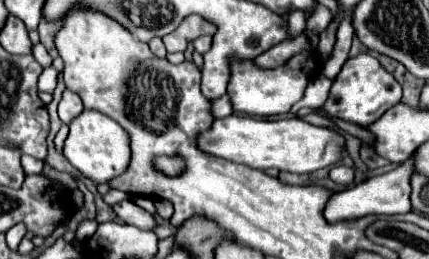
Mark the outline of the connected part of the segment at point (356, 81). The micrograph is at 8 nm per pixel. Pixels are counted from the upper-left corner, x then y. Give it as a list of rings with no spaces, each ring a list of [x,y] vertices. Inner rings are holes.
[[[360,53],[352,59],[348,59],[342,67],[342,71],[332,79],[332,87],[328,93],[326,103],[322,105],[322,111],[328,117],[344,119],[354,125],[370,127],[374,121],[378,121],[388,109],[392,109],[396,103],[400,103],[402,87],[400,83],[374,59],[372,55]]]

